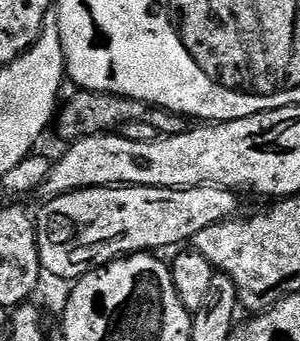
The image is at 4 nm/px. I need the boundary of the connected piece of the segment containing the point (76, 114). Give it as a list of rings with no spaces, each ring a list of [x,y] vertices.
[[[82,89],[74,92],[76,95],[65,102],[61,107],[61,114],[58,116],[59,135],[66,141],[84,139],[90,135],[105,135],[118,132],[123,129],[126,123],[144,123],[152,127],[152,132],[160,136],[180,135],[189,129],[188,116],[178,115],[164,107],[152,107],[150,103],[142,103],[140,99],[130,99],[124,95],[110,95],[104,91],[84,91]]]

